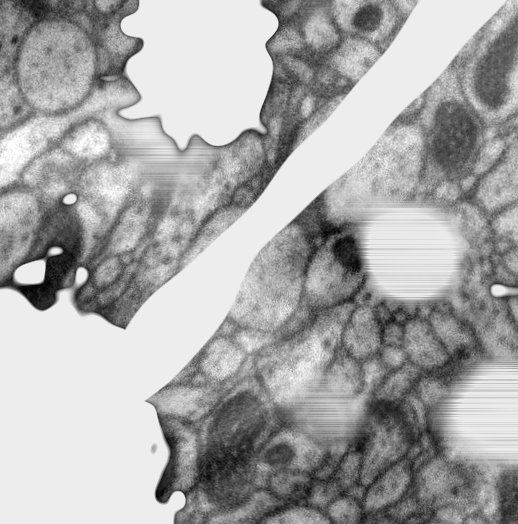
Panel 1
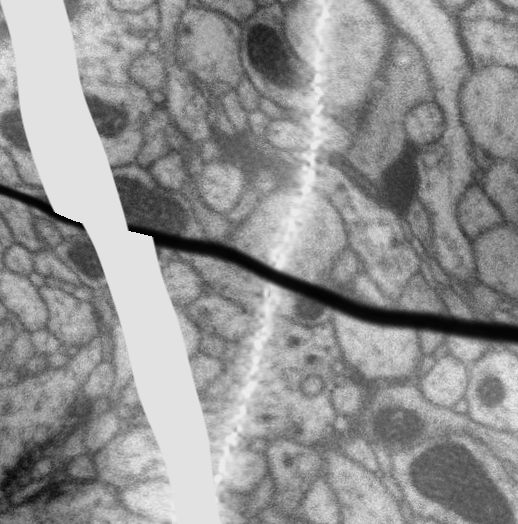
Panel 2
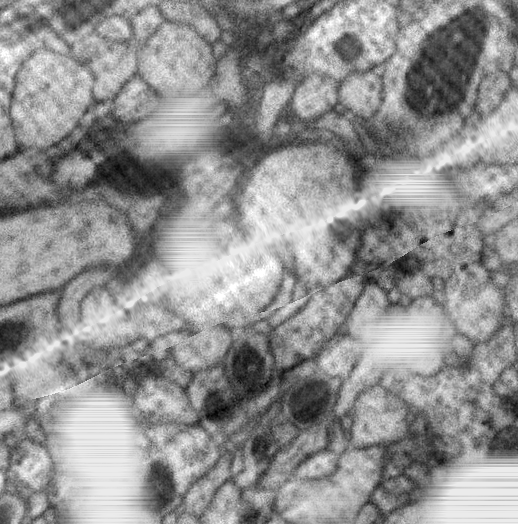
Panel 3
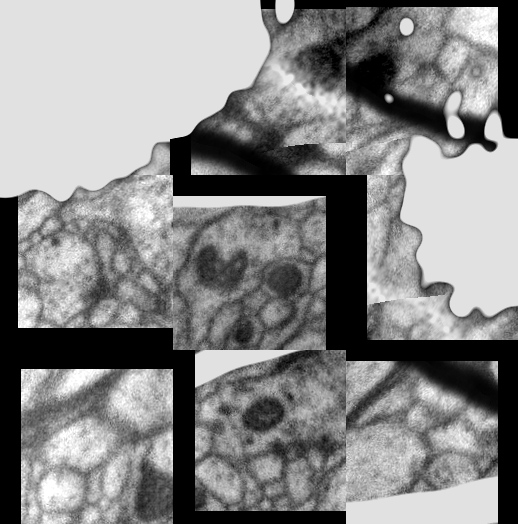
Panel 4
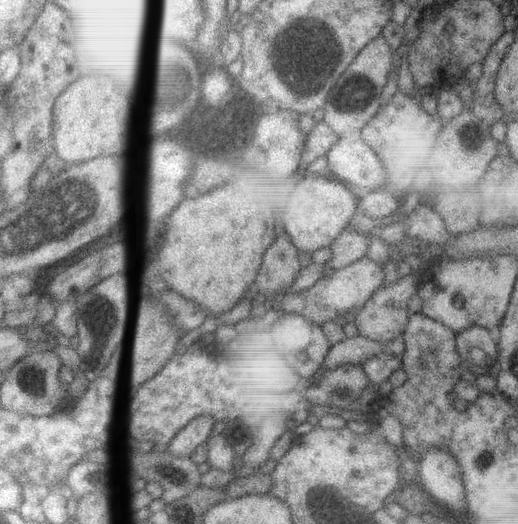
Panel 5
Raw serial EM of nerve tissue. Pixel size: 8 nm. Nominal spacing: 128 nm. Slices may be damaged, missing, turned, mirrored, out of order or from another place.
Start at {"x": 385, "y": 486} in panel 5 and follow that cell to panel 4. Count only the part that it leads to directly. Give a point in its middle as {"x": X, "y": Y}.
{"x": 69, "y": 280}

